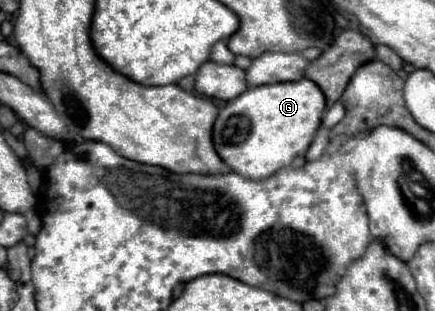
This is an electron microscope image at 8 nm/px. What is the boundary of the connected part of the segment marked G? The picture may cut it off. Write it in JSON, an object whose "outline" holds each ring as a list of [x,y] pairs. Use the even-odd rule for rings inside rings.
{"outline":[[[311,79],[249,87],[219,111],[213,127],[215,149],[223,163],[241,177],[255,181],[267,179],[277,169],[291,165],[293,159],[307,153],[321,127],[325,107],[323,91]]]}

